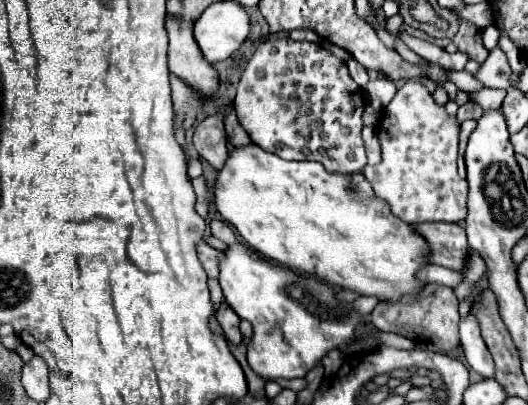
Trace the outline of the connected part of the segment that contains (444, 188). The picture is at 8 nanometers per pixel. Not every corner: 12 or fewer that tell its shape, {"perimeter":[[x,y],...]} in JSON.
{"perimeter":[[427,86],[383,110],[375,194],[409,224],[463,222],[461,126]]}

